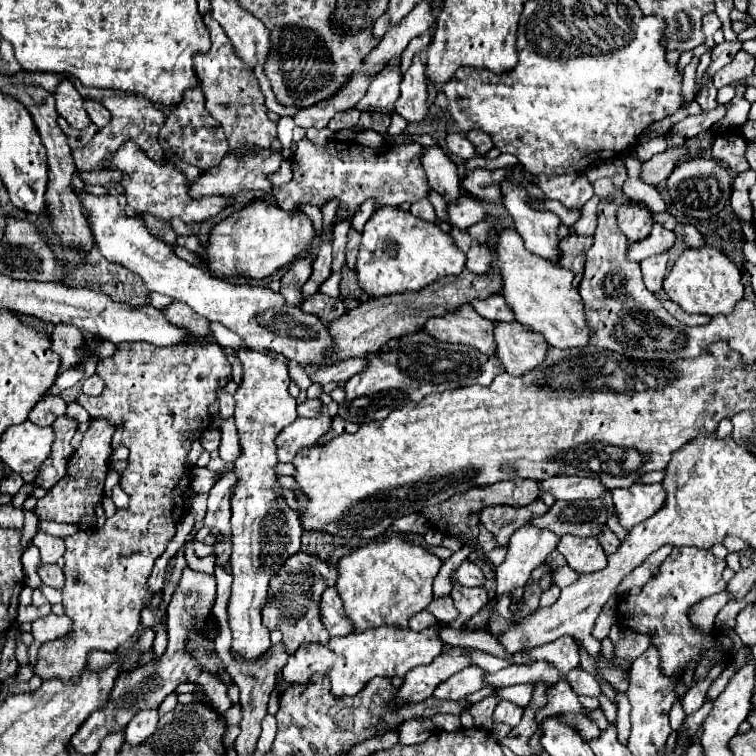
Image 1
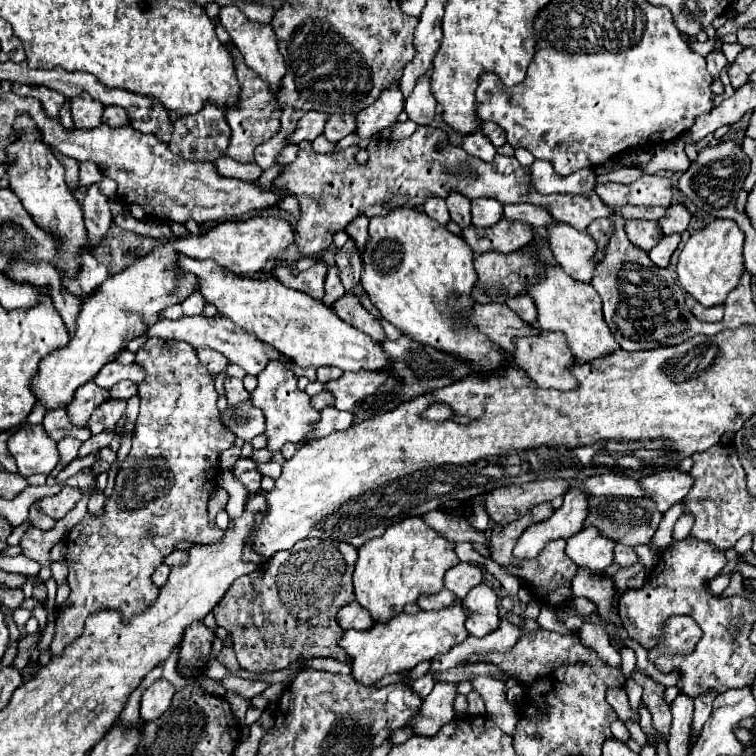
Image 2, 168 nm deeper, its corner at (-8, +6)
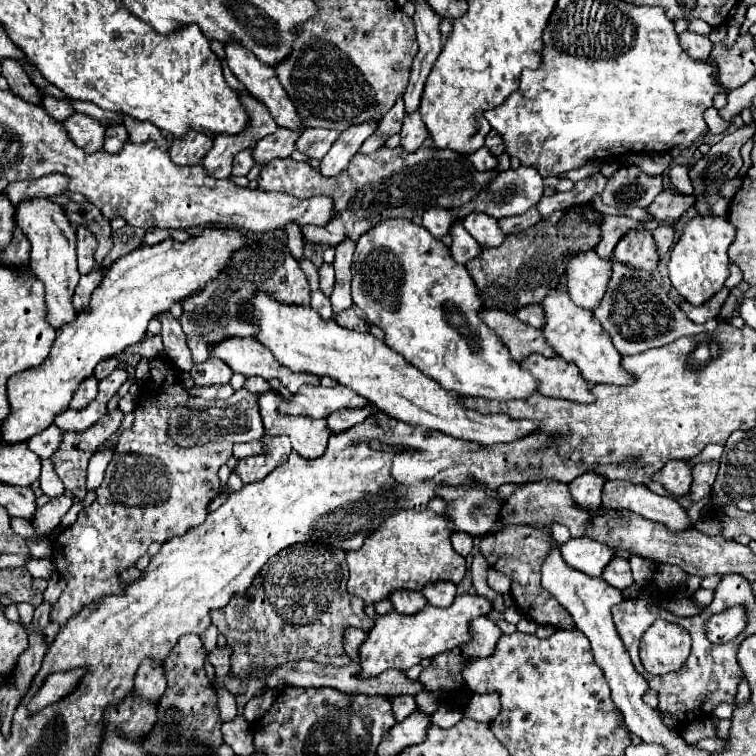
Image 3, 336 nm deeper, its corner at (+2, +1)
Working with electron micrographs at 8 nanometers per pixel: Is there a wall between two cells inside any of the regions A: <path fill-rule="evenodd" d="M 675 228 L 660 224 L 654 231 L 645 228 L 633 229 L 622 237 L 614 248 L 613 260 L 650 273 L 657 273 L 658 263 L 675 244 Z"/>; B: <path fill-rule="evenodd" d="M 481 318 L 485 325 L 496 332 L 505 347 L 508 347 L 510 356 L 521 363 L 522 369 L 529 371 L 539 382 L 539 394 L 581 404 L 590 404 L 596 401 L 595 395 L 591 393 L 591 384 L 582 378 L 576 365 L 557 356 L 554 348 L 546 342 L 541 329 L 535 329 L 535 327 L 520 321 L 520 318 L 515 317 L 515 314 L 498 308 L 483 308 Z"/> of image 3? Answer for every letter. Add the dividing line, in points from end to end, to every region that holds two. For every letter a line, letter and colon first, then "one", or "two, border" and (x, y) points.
A: two, border (651, 231), (651, 237), (655, 243), (656, 252), (660, 260)
B: two, border (557, 356), (548, 357), (535, 352), (528, 354), (520, 362)

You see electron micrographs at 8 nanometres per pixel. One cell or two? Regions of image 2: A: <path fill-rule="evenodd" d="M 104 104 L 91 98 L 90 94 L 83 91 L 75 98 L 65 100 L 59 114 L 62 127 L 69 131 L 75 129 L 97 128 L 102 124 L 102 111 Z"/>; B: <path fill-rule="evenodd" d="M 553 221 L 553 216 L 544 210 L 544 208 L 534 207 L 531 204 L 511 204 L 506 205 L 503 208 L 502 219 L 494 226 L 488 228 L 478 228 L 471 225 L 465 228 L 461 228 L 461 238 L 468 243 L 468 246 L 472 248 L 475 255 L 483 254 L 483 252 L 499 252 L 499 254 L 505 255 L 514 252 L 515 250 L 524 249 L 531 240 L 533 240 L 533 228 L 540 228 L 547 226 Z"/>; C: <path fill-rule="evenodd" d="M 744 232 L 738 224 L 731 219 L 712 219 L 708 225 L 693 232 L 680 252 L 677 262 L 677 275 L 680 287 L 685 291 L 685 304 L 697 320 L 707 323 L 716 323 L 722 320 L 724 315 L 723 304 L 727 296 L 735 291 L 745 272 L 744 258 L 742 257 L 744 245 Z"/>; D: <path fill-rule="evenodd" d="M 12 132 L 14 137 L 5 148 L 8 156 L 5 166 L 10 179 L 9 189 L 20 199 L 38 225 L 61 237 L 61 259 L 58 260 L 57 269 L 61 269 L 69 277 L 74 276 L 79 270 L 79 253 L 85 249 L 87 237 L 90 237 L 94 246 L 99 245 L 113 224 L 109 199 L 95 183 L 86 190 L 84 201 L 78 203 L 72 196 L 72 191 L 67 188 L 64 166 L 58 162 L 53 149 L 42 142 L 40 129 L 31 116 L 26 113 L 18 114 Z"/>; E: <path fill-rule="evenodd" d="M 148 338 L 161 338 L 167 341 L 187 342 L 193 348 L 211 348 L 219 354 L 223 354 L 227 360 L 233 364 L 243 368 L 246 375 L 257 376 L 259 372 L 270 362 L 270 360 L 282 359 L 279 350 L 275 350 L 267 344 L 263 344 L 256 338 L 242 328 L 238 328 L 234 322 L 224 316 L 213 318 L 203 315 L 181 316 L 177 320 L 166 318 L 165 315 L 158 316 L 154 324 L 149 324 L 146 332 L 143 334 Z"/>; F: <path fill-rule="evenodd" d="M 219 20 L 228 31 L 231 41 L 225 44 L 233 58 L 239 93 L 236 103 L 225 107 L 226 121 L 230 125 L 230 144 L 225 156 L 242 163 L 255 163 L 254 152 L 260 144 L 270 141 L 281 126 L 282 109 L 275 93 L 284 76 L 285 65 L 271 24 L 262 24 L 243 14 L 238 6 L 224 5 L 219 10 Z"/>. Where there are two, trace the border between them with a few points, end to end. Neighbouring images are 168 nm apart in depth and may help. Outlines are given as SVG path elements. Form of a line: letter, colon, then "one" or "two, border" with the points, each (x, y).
A: two, border (69, 99), (71, 120), (75, 128)
B: two, border (502, 219), (522, 221), (533, 227)
C: two, border (686, 294), (691, 295), (705, 307), (722, 305)
D: two, border (81, 204), (84, 226), (88, 235)
E: one
F: two, border (232, 41), (241, 53), (243, 61), (274, 93)

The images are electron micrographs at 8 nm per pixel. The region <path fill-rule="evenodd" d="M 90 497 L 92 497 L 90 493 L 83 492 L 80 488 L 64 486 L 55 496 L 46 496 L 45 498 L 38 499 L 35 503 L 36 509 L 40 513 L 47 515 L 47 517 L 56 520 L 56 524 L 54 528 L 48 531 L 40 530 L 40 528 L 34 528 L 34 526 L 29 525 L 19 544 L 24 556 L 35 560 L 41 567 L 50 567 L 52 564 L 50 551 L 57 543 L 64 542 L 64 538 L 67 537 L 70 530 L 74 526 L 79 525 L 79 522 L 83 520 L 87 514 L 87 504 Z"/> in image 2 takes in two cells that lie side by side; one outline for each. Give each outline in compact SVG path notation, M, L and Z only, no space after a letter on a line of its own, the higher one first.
M64 486L55 496L40 498L35 503L36 509L54 520L64 518L76 504L83 499L83 491L80 488Z
M83 493L83 499L70 510L64 518L57 520L54 528L45 531L29 525L26 533L22 536L19 546L24 556L35 560L41 567L50 567L50 551L57 543L64 542L64 538L70 533L74 526L79 525L87 514L87 504L92 495Z

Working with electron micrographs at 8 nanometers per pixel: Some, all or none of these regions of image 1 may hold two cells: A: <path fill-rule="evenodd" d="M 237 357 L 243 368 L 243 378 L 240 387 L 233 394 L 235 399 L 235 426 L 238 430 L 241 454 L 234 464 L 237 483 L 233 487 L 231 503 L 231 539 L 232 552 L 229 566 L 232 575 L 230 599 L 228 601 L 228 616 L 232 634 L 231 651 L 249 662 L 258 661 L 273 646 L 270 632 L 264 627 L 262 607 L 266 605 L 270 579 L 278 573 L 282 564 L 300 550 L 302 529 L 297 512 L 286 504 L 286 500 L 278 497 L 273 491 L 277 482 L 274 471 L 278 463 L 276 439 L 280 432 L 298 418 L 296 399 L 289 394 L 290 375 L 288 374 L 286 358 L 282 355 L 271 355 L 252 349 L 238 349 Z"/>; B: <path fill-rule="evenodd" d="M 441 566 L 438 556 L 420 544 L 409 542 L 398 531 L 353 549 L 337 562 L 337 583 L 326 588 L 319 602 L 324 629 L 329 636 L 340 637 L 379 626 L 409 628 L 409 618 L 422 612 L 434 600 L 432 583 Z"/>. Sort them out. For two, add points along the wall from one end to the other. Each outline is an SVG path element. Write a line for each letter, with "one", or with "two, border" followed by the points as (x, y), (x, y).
A: one
B: two, border (335, 585), (345, 615), (355, 630)

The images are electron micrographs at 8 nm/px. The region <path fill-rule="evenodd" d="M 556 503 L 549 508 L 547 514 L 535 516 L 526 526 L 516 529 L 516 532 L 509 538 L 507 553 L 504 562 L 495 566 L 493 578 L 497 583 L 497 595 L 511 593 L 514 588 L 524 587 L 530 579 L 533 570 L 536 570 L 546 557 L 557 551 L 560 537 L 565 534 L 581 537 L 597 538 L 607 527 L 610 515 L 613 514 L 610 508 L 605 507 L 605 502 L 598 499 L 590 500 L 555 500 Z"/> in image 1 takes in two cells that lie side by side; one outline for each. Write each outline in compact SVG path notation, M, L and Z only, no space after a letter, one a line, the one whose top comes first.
M601 498L555 501L547 514L535 516L529 524L538 529L552 531L559 537L570 534L597 538L607 527L609 517L613 514L610 508L605 507Z
M530 525L522 526L516 529L516 532L509 538L507 543L507 553L504 562L499 566L495 566L493 570L493 578L497 583L497 595L502 593L511 593L514 588L524 587L530 579L533 570L536 570L546 557L557 551L557 546L560 543L560 537L552 531L538 529L537 526Z

